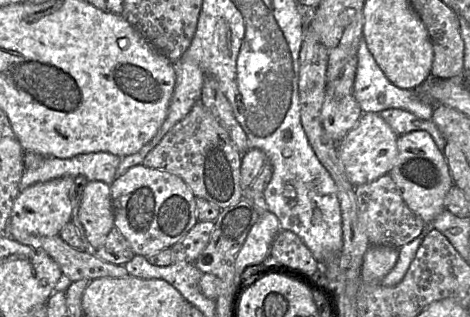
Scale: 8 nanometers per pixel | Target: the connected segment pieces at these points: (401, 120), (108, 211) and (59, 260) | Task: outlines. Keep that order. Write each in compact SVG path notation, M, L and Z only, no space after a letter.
M400 108L385 109L381 111L379 115L398 135L418 130L428 132L432 136L438 148L443 152L446 145L446 138L433 120L420 118L414 113Z
M98 180L84 185L78 218L91 247L94 250L101 247L114 227L110 185Z
M6 230L6 234L17 242L47 253L71 282L102 277L123 278L129 276L123 265L115 265L97 257L92 251L75 249L62 238L30 235L19 230Z

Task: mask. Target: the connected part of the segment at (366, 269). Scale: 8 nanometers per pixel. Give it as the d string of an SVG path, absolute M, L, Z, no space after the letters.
M371 245L364 256L362 280L365 284L381 284L398 261L399 248Z

